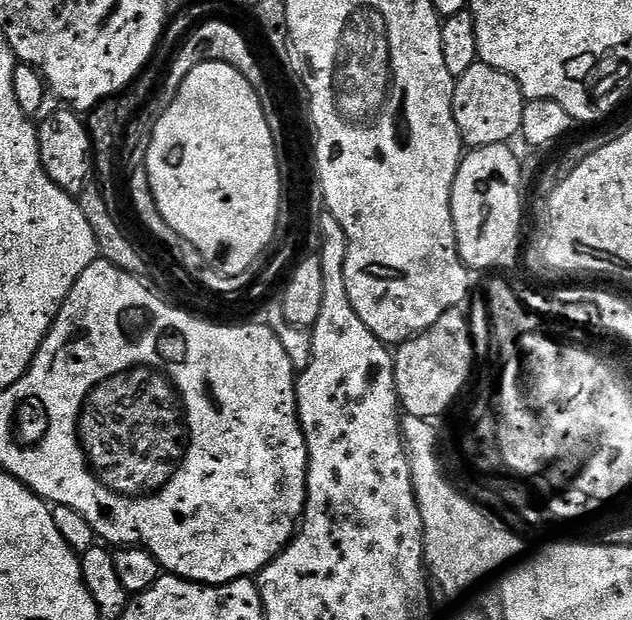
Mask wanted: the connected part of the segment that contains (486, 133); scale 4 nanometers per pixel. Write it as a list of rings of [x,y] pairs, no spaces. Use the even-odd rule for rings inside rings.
[[[477,63],[456,80],[454,90],[454,122],[458,122],[460,137],[469,149],[508,144],[511,136],[520,136],[522,110],[526,101],[518,82],[502,70]]]

